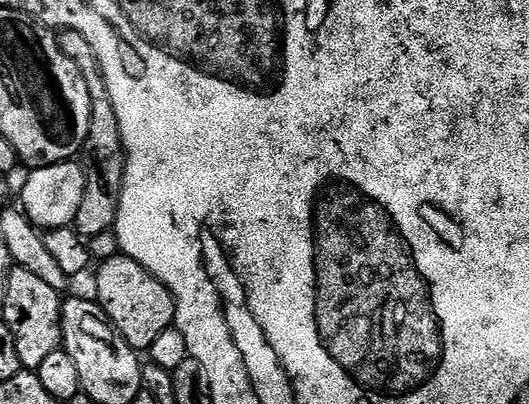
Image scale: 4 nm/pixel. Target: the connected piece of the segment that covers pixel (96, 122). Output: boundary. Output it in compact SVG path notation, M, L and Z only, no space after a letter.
M61 29L56 34L56 42L62 52L66 52L70 60L74 60L90 92L90 132L84 141L84 149L78 155L80 167L84 170L85 188L82 192L82 205L78 207L78 216L74 223L76 233L87 240L98 236L98 232L113 229L116 225L116 210L120 206L120 185L124 179L124 151L118 116L114 112L114 104L110 100L110 92L106 88L106 80L98 64L98 56L94 56L94 48L90 48L90 43L86 41L86 36L82 36L82 32L73 30Z

